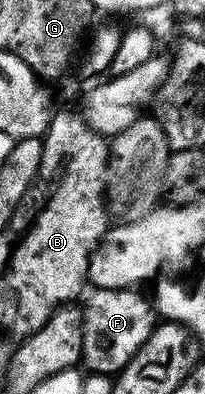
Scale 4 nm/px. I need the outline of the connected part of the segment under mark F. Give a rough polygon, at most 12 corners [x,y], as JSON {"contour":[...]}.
{"contour":[[136,287],[86,304],[83,364],[115,375],[158,324]]}

